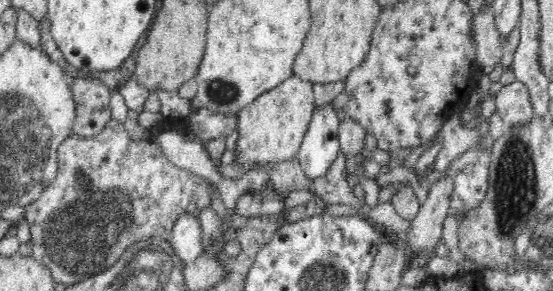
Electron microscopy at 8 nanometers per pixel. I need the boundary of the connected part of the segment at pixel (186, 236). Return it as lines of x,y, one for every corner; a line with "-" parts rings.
190,213
180,216
169,242
184,266
195,261
203,253
200,218

